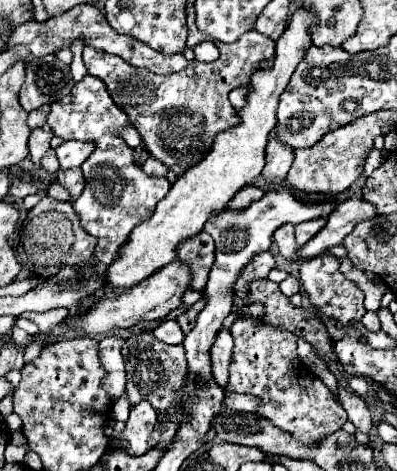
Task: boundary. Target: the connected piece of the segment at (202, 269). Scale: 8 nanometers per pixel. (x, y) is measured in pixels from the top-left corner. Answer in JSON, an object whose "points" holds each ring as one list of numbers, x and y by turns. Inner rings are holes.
{"points":[[201,231,185,241,181,241,175,249,177,253,177,261,189,265,191,269,191,283,189,289,195,291,203,291,207,277,209,277,209,267,215,261,215,243,213,239]]}

